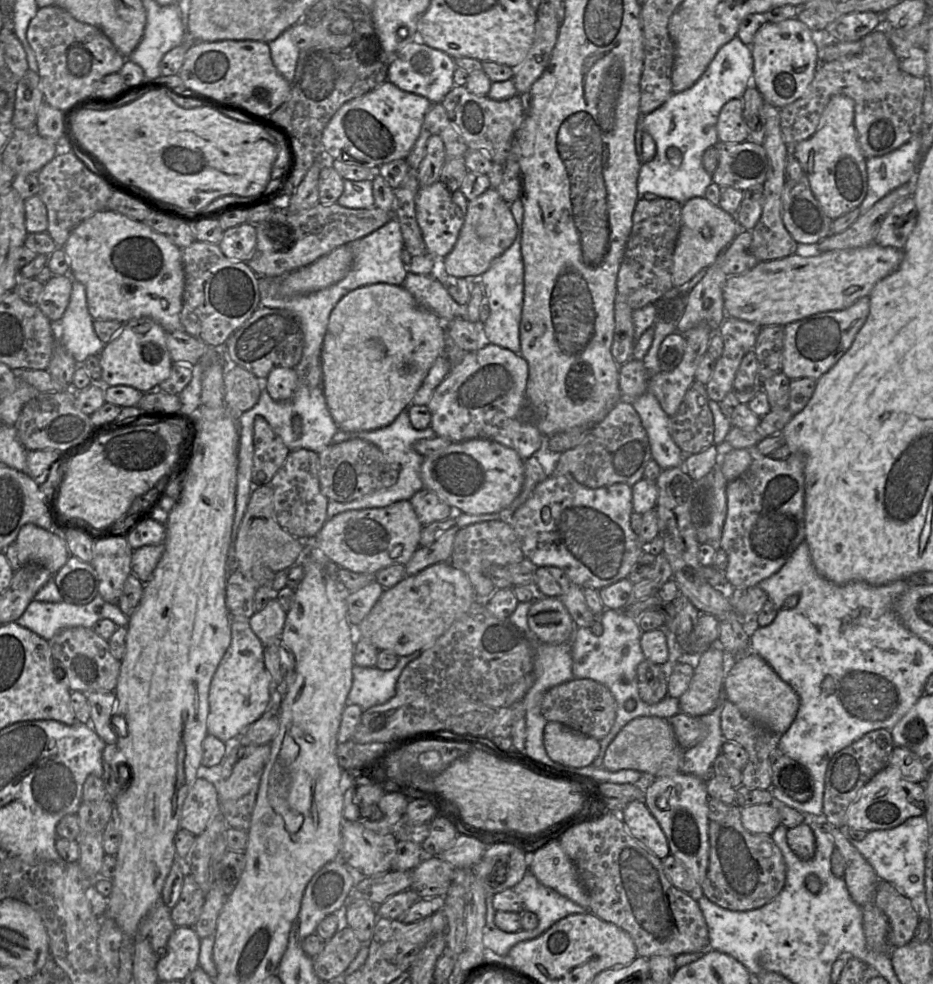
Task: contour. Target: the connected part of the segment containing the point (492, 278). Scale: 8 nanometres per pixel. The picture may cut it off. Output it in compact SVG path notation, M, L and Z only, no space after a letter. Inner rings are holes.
M520 198L510 203L510 210L517 224L517 234L513 243L480 276L484 298L490 307L490 315L483 323L483 331L489 343L520 353L519 327L524 301L524 265L521 257L523 204Z

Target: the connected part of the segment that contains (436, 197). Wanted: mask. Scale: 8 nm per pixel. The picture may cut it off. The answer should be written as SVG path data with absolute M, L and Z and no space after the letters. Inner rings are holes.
M440 181L419 187L415 197L415 211L427 253L437 259L443 259L450 253L464 223L467 207L468 200L460 190L450 191Z

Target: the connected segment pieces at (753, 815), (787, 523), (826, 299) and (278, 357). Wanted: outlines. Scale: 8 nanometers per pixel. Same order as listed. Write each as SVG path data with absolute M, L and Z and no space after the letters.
M771 804L742 807L740 811L743 827L753 834L772 835L780 825L778 809Z
M790 454L784 460L775 460L769 456L756 455L750 467L737 479L729 482L726 486L727 515L725 518L723 532L717 547L723 549L728 557L728 565L725 569L725 576L728 586L731 588L751 588L758 585L762 580L769 578L778 572L782 566L789 560L797 547L805 541L805 476L804 476L805 459L801 454Z
M870 243L864 247L818 252L815 248L799 247L799 253L783 258L758 262L750 270L728 276L723 289L727 317L758 324L761 327L786 326L805 317L827 311L843 310L861 297L868 296L874 285L895 271L903 259L903 250Z
M259 306L228 338L225 356L230 365L237 365L259 379L265 379L275 367L295 368L304 347L304 333L297 316L282 308Z

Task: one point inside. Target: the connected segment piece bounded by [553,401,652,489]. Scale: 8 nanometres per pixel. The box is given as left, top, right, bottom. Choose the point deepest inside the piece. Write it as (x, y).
(616, 450)

